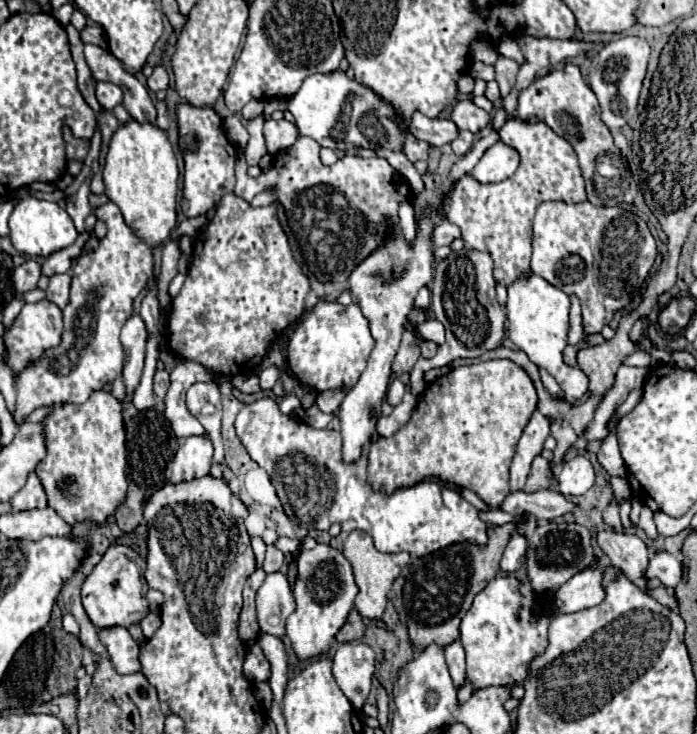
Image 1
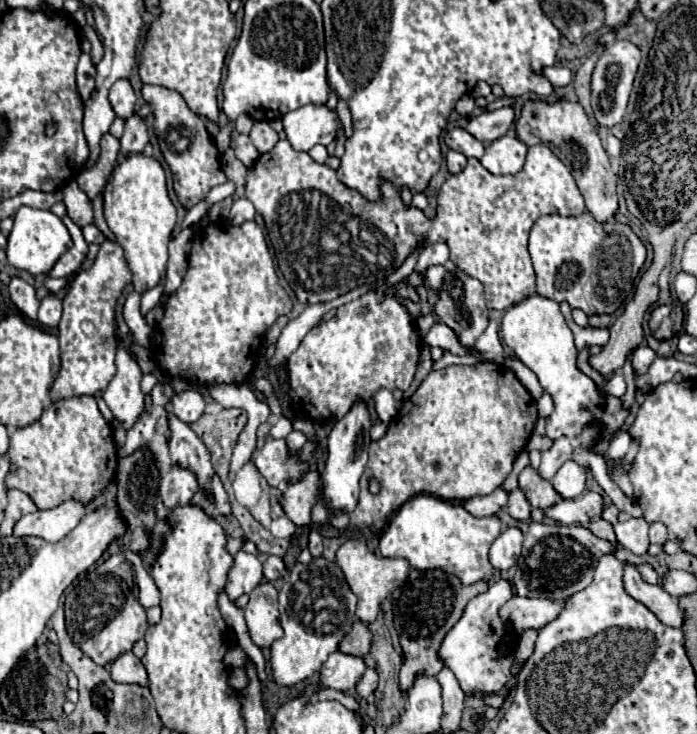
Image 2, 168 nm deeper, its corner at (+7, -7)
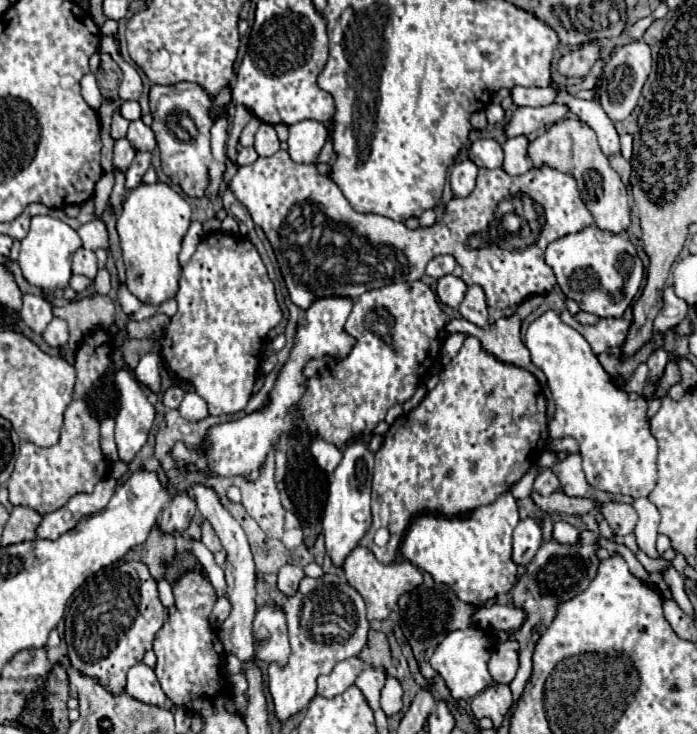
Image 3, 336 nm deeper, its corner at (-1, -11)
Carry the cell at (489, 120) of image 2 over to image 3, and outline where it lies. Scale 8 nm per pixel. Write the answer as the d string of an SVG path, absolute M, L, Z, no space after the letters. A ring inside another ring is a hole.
M547 104L547 106L539 106L539 108L519 108L515 110L511 122L507 124L507 138L513 136L535 136L537 130L551 126L559 120L565 118L565 114L569 112L569 108L565 104Z

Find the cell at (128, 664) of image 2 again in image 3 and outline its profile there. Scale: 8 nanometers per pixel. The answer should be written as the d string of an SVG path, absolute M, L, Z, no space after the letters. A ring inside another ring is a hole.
M135 664L129 674L127 674L127 694L143 704L151 704L151 706L159 706L163 708L167 702L165 692L159 686L159 680L153 672L153 668L149 668L147 664Z

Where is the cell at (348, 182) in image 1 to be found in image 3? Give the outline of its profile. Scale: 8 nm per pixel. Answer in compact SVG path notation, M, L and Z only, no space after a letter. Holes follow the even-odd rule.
M285 150L275 152L269 158L257 158L249 166L241 166L229 184L235 198L249 210L253 222L263 228L267 240L277 252L277 262L281 274L285 278L289 298L299 308L309 308L313 300L323 296L351 296L359 298L363 292L371 288L381 288L395 282L421 280L425 274L425 266L431 258L441 254L451 254L457 264L463 268L463 282L467 286L481 286L485 290L487 304L493 308L515 308L527 296L547 294L555 286L555 274L551 266L545 262L545 248L553 240L559 240L567 234L577 234L587 226L593 226L593 216L587 212L575 178L563 172L555 172L553 168L531 168L527 174L509 176L503 168L479 168L477 186L467 198L453 198L441 222L431 228L409 230L405 224L395 222L377 214L359 214L351 208L347 198L341 194L339 186L327 178L317 174L313 164L295 164L291 162ZM511 198L531 198L535 208L535 224L523 218L521 208L501 208L505 200Z

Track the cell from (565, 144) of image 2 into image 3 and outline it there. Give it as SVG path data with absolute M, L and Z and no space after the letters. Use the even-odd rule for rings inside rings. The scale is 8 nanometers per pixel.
M561 120L559 124L545 130L545 134L537 136L529 142L529 156L537 168L549 166L563 174L573 174L577 180L577 188L589 212L595 218L595 226L609 232L623 232L631 224L631 206L629 192L623 186L619 174L609 166L607 156L603 156L597 136L587 124L581 120Z

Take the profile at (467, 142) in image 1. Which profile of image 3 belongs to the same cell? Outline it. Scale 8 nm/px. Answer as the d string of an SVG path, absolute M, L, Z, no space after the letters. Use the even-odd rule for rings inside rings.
M471 160L457 162L451 170L451 176L449 176L453 196L455 198L469 196L475 188L475 178L477 178L477 166Z

